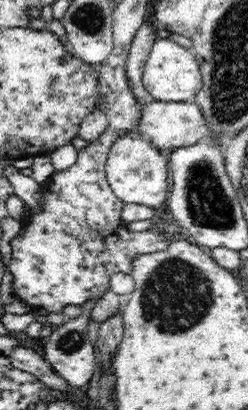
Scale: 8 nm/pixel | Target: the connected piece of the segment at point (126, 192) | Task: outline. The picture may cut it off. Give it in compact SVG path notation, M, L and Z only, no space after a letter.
M125 132L111 145L106 160L106 177L115 196L124 203L145 205L163 211L170 190L169 158L137 132Z

